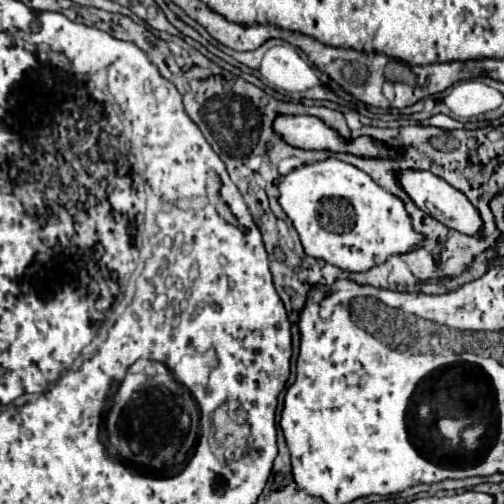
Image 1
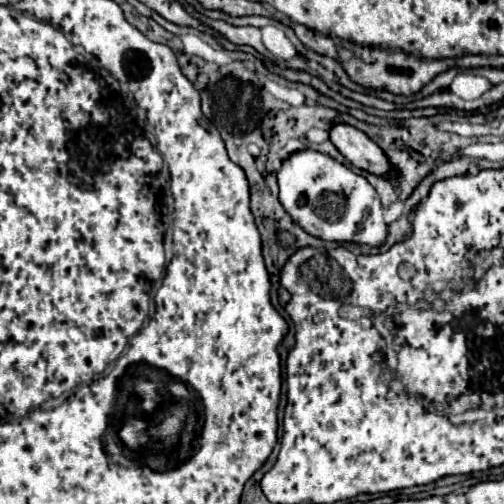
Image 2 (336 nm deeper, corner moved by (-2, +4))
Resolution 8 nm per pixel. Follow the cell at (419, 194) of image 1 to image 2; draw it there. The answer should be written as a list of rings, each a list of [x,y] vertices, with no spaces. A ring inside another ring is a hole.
[[[334,123],[330,129],[328,129],[328,135],[330,135],[330,141],[334,143],[334,147],[354,165],[354,167],[360,167],[364,171],[370,171],[370,173],[388,173],[388,161],[384,161],[384,153],[380,153],[380,147],[362,131],[358,131],[356,127],[352,125],[346,125],[346,123]]]

